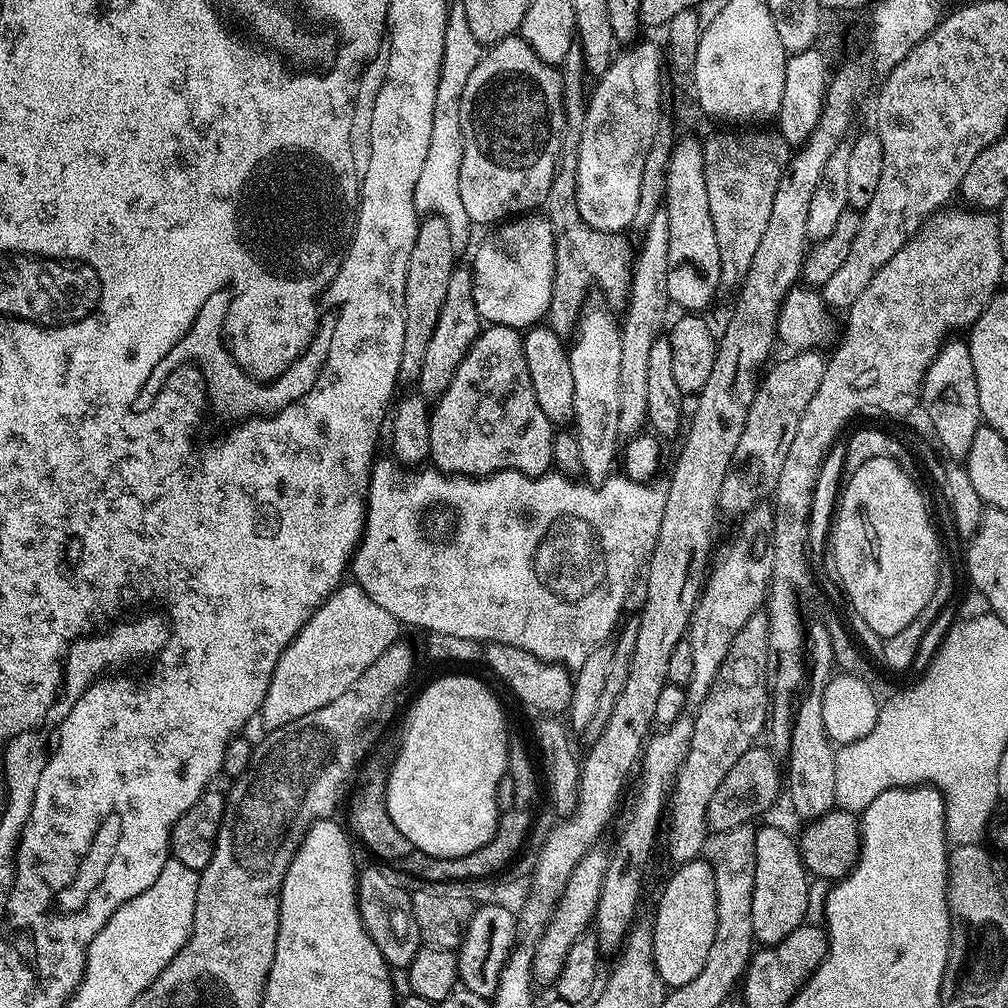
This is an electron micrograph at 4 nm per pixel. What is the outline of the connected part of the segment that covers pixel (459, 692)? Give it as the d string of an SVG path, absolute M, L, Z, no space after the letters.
M440 676L433 684L428 684L420 692L420 697L412 704L408 712L408 729L401 735L401 748L396 760L389 770L386 782L386 810L390 814L390 822L398 826L398 830L411 842L417 852L425 852L438 858L458 858L486 846L494 838L496 823L500 821L502 805L500 805L500 783L505 783L508 770L508 720L504 717L504 708L500 700L476 676Z

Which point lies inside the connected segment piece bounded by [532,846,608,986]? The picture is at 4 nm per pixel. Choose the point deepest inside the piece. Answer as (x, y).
(575, 912)

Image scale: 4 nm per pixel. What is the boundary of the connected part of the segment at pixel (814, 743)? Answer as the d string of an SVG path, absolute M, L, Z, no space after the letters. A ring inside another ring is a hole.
M822 622L807 625L806 628L806 660L810 665L812 689L799 697L792 717L792 737L790 750L786 757L786 800L807 822L819 819L820 816L837 807L836 803L836 753L834 744L828 739L822 720L822 691L834 675L834 646L830 646L830 634Z

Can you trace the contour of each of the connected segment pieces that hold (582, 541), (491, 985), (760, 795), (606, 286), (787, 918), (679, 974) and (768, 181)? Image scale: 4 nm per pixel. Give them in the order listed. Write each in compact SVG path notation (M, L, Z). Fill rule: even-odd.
M377 459L372 466L368 507L364 514L364 537L352 555L350 576L360 589L378 602L378 606L382 606L382 610L390 610L401 625L425 628L428 634L454 634L454 638L470 638L484 644L518 646L518 650L526 650L540 660L560 664L569 670L580 668L592 651L601 647L608 635L608 639L613 635L621 621L620 611L628 600L632 579L636 576L636 564L643 565L656 545L658 529L662 527L662 510L666 510L667 479L657 478L643 484L634 482L629 476L613 474L601 485L594 486L555 470L549 470L542 476L527 476L514 470L495 472L489 476L454 476L432 466L405 470L395 459L387 459Z
M484 902L473 911L468 919L468 926L460 937L456 957L459 983L466 990L470 990L470 994L491 998L496 993L498 978L510 958L512 947L516 944L517 927L517 913L506 910L505 906Z
M753 746L750 750L746 750L746 754L742 754L742 758L738 758L738 762L734 762L734 767L730 770L730 774L726 774L726 778L722 778L722 786L718 786L718 790L714 790L714 798L710 798L710 804L706 810L706 818L708 819L709 829L713 833L723 834L737 828L739 824L746 824L755 821L755 816L760 816L776 799L782 796L782 768L778 765L777 757L773 756L764 746Z
M575 210L569 211L564 220L564 229L559 229L556 237L556 269L552 283L552 297L546 323L562 338L573 335L578 313L586 300L586 293L591 284L601 288L603 299L613 309L620 310L628 303L628 291L632 281L632 261L634 244L627 240L627 235L618 232L599 232L583 223Z
M768 824L765 828L762 826L756 828L756 837L754 838L754 846L756 847L756 861L754 862L754 902L750 906L750 914L752 915L752 925L754 926L754 934L756 935L755 943L760 946L777 944L782 942L782 938L786 938L786 934L791 934L793 930L798 930L798 926L805 923L808 912L808 881L806 875L803 858L800 856L800 845L788 832L783 832L780 828L775 828L774 825Z
M704 858L688 860L675 869L676 873L664 884L660 901L656 904L656 916L652 920L652 961L669 989L694 982L706 966L706 954L714 943L714 930L718 926L714 870Z
M740 130L744 132L716 132L702 144L704 153L704 177L706 178L706 198L710 198L710 218L714 218L714 230L718 234L718 258L720 259L720 283L726 289L739 289L741 282L754 262L754 250L762 242L770 209L774 206L774 193L790 159L790 146L779 131L756 132L760 130Z

